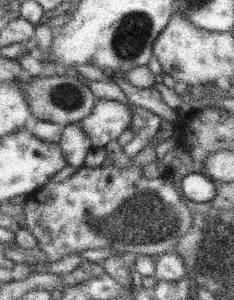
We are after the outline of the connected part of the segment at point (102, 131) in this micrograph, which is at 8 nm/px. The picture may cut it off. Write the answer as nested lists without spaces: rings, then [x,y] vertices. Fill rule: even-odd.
[[[103,98],[96,100],[91,113],[77,122],[77,126],[80,126],[83,134],[87,134],[92,147],[96,148],[115,141],[124,130],[130,129],[130,123],[128,104]]]

